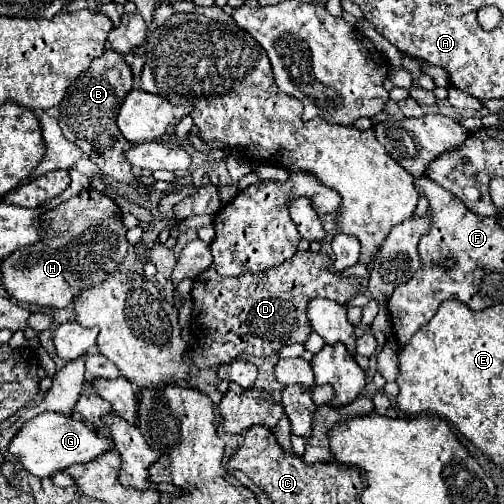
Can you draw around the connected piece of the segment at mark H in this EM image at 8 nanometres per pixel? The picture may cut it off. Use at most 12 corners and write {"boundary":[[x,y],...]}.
{"boundary":[[97,190],[45,212],[49,234],[1,264],[17,300],[65,308],[127,256]]}

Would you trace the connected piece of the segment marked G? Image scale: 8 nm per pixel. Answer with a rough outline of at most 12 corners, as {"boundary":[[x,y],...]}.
{"boundary":[[45,412],[9,444],[39,478],[111,448],[83,420]]}

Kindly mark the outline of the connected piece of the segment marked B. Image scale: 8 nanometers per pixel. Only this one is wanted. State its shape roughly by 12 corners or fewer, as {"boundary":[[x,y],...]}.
{"boundary":[[113,50],[59,104],[59,126],[99,170],[143,184],[117,114],[133,74]]}

